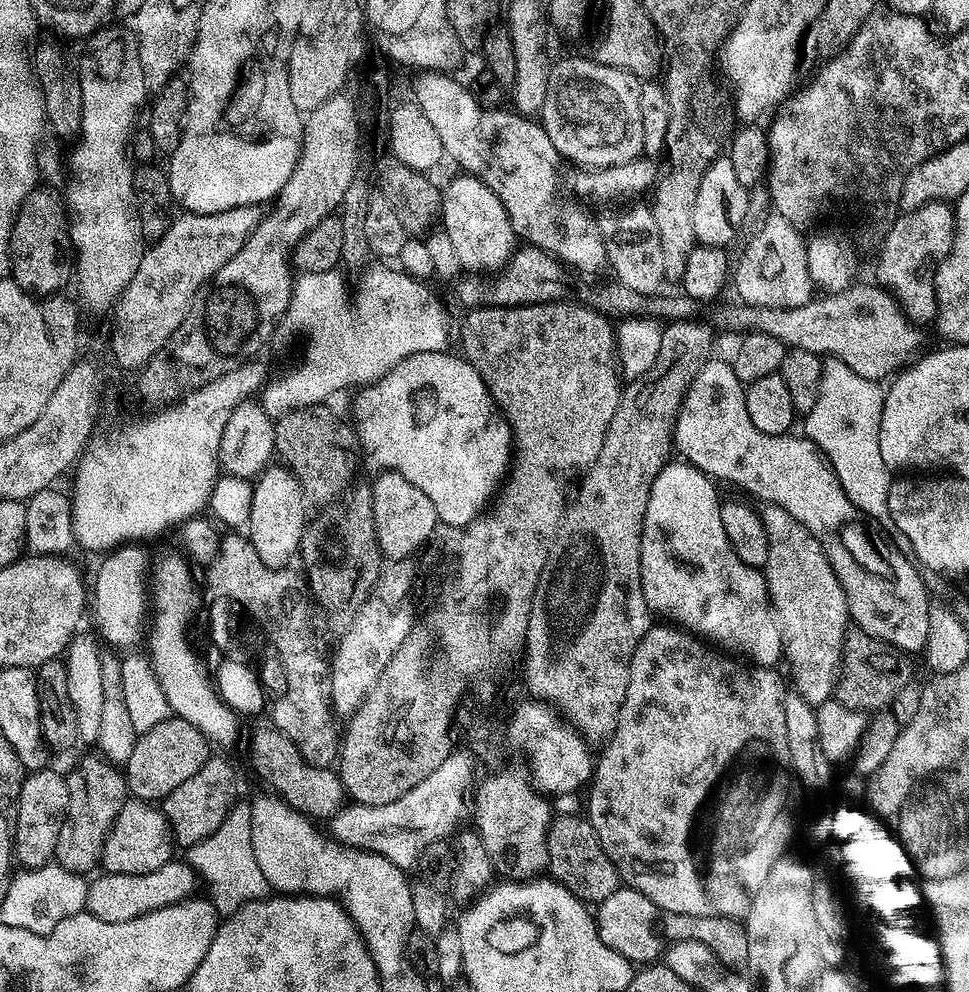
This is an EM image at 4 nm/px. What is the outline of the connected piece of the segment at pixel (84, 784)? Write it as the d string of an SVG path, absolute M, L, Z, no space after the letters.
M103 755L84 756L69 772L66 772L70 806L62 822L62 834L58 834L55 863L68 871L88 874L100 863L102 846L118 810L130 799L128 781L123 771L111 759Z

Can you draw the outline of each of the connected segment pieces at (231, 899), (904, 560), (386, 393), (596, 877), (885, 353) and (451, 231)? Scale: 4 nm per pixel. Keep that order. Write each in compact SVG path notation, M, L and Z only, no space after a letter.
M237 802L226 814L222 826L214 834L187 849L186 860L195 868L197 875L208 882L212 890L210 899L216 906L217 913L237 912L243 904L252 900L262 900L269 895L270 889L262 870L258 870L258 858L254 858L254 846L250 842L250 822L252 821L251 803Z
M727 359L707 360L702 370L698 370L698 378L694 378L694 382L689 386L684 396L684 405L676 413L675 451L677 453L680 451L684 455L681 457L687 463L693 464L700 472L705 472L713 481L729 480L734 487L757 496L764 504L782 506L782 510L786 510L790 518L806 526L806 530L810 530L810 534L814 534L814 538L822 546L846 594L851 623L859 631L870 634L876 640L891 644L899 652L923 653L930 629L927 614L930 594L923 578L920 577L921 569L909 557L898 554L898 550L892 548L885 536L865 523L841 490L823 453L811 440L800 434L783 436L762 434L762 430L758 430L754 422L750 422L750 414L746 414L744 390L745 385L740 383Z
M445 350L442 352L416 354L401 362L394 370L376 381L375 384L363 387L356 406L354 432L358 437L359 447L360 444L364 447L365 454L377 464L377 469L402 474L402 478L407 478L413 486L418 486L418 490L422 490L422 494L426 494L426 498L430 498L430 502L434 502L436 519L441 525L449 524L452 528L463 530L489 507L490 501L497 495L498 489L501 487L502 481L507 477L510 465L514 460L514 441L512 427L505 420L504 413L492 401L492 395L488 392L486 382L482 382L478 370L474 370L474 366L470 366L470 362L465 360L463 355L455 354L456 356L451 356L450 353L451 351Z
M583 815L560 816L553 819L548 830L548 867L551 879L558 881L570 894L589 905L599 905L600 901L610 898L621 887L620 875L616 872L614 862L606 858L606 850L598 842L594 826Z
M856 282L845 291L821 297L798 308L739 306L732 312L732 324L739 330L770 334L770 338L778 338L788 348L810 350L821 358L841 360L854 374L877 382L895 377L921 355L920 347L924 344L921 325L911 320L899 302L875 283Z
M459 174L448 185L443 185L442 199L440 202L439 215L444 218L442 230L450 238L450 243L454 246L454 251L458 254L458 262L461 269L464 270L499 270L508 263L512 253L518 247L518 237L516 231L512 229L510 218L494 190L486 186L484 180L478 179L477 176Z

